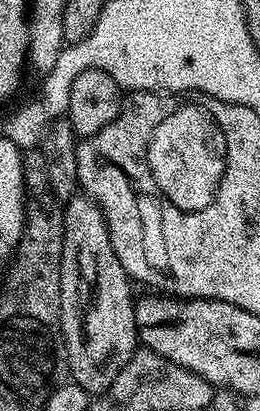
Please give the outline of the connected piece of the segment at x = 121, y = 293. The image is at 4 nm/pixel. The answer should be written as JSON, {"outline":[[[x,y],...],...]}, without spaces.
{"outline":[[[75,195],[65,202],[62,211],[62,226],[64,227],[64,239],[62,240],[62,262],[60,263],[60,332],[62,335],[62,344],[64,346],[64,361],[68,366],[69,380],[74,381],[80,387],[84,387],[84,391],[91,395],[103,393],[112,383],[112,379],[116,379],[116,375],[120,375],[120,371],[124,367],[124,363],[128,363],[128,359],[132,359],[132,355],[137,353],[140,348],[138,340],[138,325],[134,321],[135,298],[130,298],[131,278],[127,277],[124,267],[120,267],[120,259],[116,259],[116,251],[112,247],[112,239],[110,232],[106,226],[104,215],[100,211],[100,207],[96,202],[85,195]]]}

